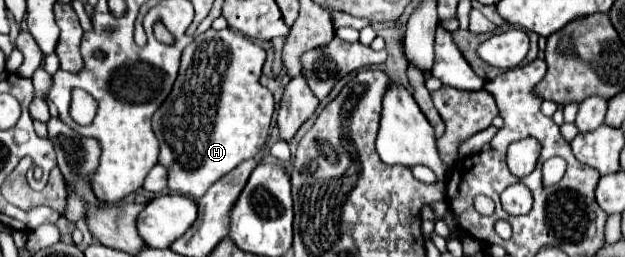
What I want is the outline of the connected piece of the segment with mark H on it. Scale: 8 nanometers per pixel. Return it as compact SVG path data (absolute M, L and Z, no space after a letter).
M209 28L205 34L195 36L195 40L183 50L177 82L153 116L153 132L161 144L159 164L169 170L171 192L199 200L211 184L231 172L239 162L253 158L263 148L273 116L273 94L259 82L265 58L267 54L261 46L231 28Z

